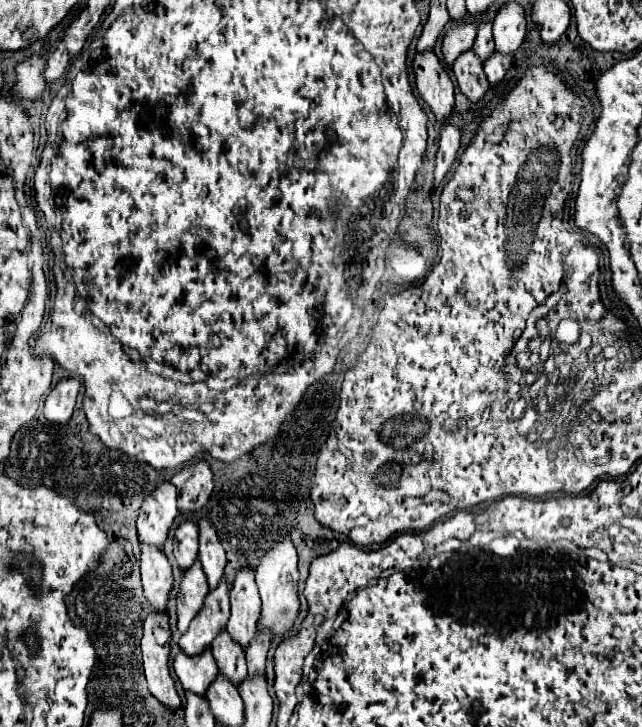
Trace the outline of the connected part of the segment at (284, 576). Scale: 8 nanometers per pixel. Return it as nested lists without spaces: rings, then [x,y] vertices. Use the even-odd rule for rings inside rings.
[[[283,535],[281,541],[277,541],[273,547],[265,551],[257,565],[257,585],[259,585],[259,595],[263,601],[263,611],[261,611],[261,625],[269,627],[273,631],[273,637],[283,635],[291,629],[299,601],[297,601],[297,551],[287,535]]]

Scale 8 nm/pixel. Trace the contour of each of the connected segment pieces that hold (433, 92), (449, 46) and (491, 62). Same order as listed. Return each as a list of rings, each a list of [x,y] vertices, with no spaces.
[[[417,51],[413,59],[415,85],[421,99],[431,107],[437,121],[445,121],[453,111],[453,81],[433,51]]]
[[[467,23],[467,25],[457,25],[457,27],[453,27],[445,33],[445,37],[443,37],[443,55],[445,55],[447,65],[453,65],[453,61],[457,59],[459,53],[473,47],[475,31],[477,31],[477,25]]]
[[[493,51],[493,55],[489,55],[489,59],[485,59],[485,73],[489,77],[489,83],[495,85],[503,79],[503,75],[507,73],[511,65],[511,55],[501,55],[499,51]]]

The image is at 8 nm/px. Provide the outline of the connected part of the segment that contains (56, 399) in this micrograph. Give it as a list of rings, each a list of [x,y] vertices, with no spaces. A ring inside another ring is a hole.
[[[79,377],[61,379],[47,395],[47,401],[43,407],[45,417],[53,423],[59,423],[59,425],[67,423],[73,415],[77,393],[79,393]]]

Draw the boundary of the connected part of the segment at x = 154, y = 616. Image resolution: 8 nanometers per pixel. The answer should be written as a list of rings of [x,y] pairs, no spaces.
[[[151,611],[143,621],[143,639],[141,639],[141,655],[145,677],[149,683],[149,691],[169,709],[177,709],[181,699],[175,691],[175,681],[169,671],[169,643],[159,643],[153,635],[155,625],[169,629],[167,613]]]

